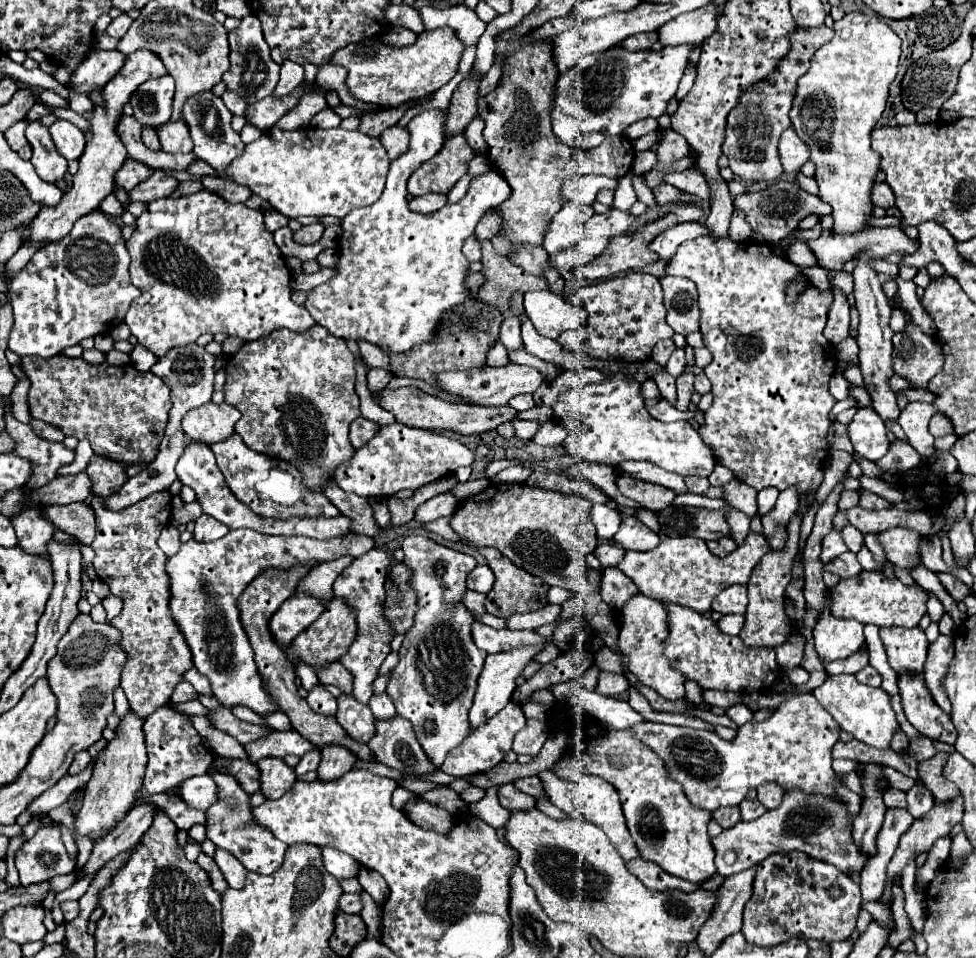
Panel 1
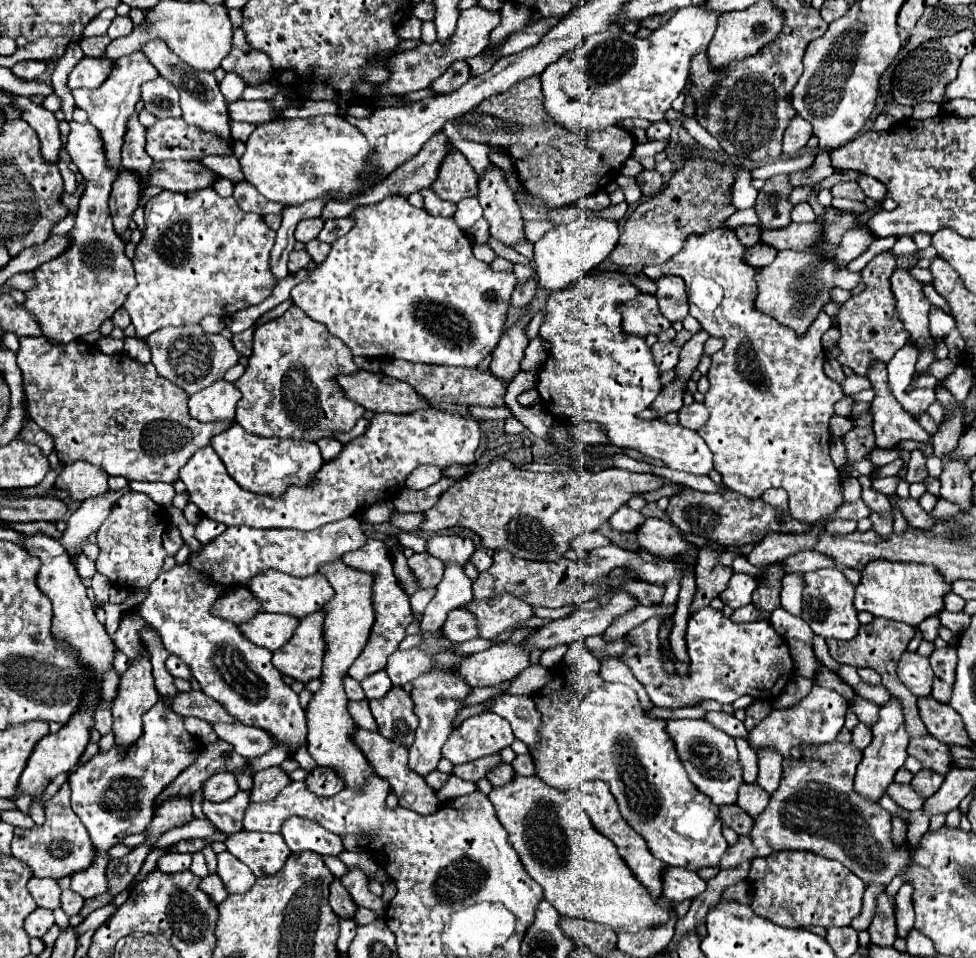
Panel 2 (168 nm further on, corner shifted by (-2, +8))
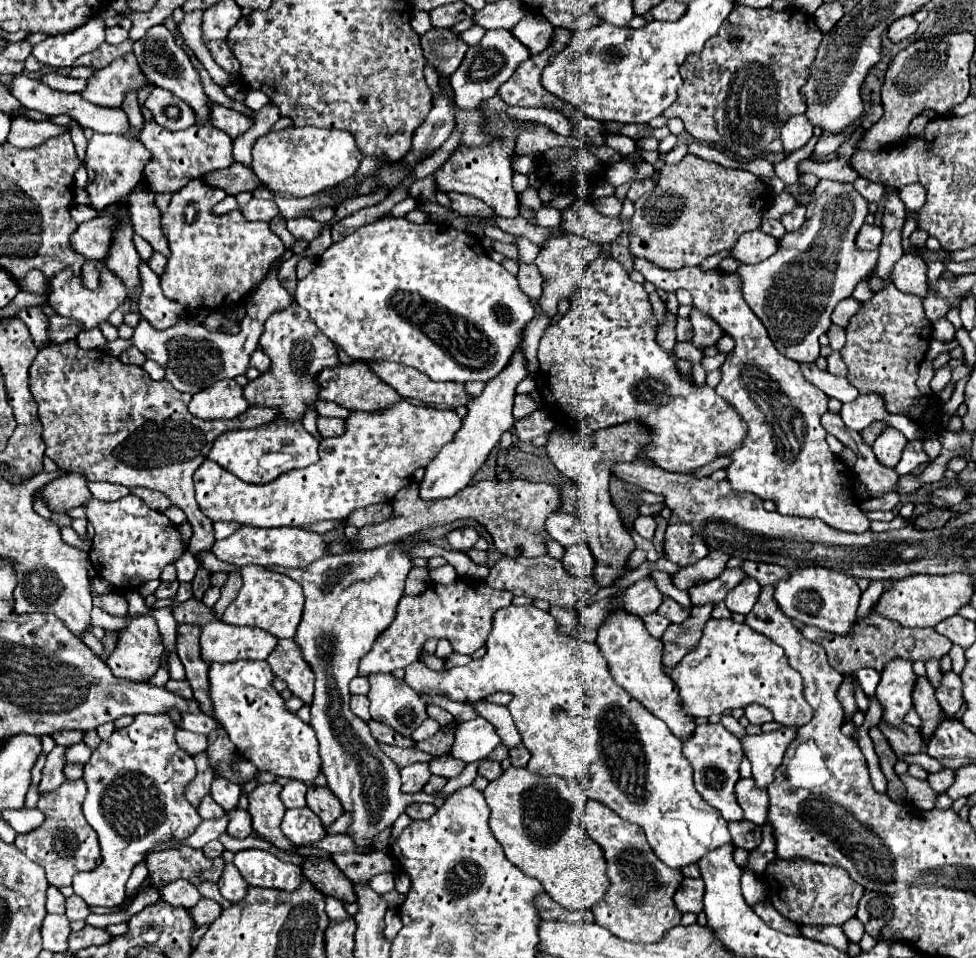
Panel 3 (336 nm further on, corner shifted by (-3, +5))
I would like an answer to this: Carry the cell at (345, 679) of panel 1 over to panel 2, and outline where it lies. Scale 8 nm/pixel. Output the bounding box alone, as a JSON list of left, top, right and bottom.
[344,676,364,700]

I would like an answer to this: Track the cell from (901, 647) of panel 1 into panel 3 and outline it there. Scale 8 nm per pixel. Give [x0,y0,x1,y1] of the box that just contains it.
[913,677,941,743]

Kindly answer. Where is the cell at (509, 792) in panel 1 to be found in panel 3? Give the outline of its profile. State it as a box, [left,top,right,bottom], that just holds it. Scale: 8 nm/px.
[477,759,503,781]

